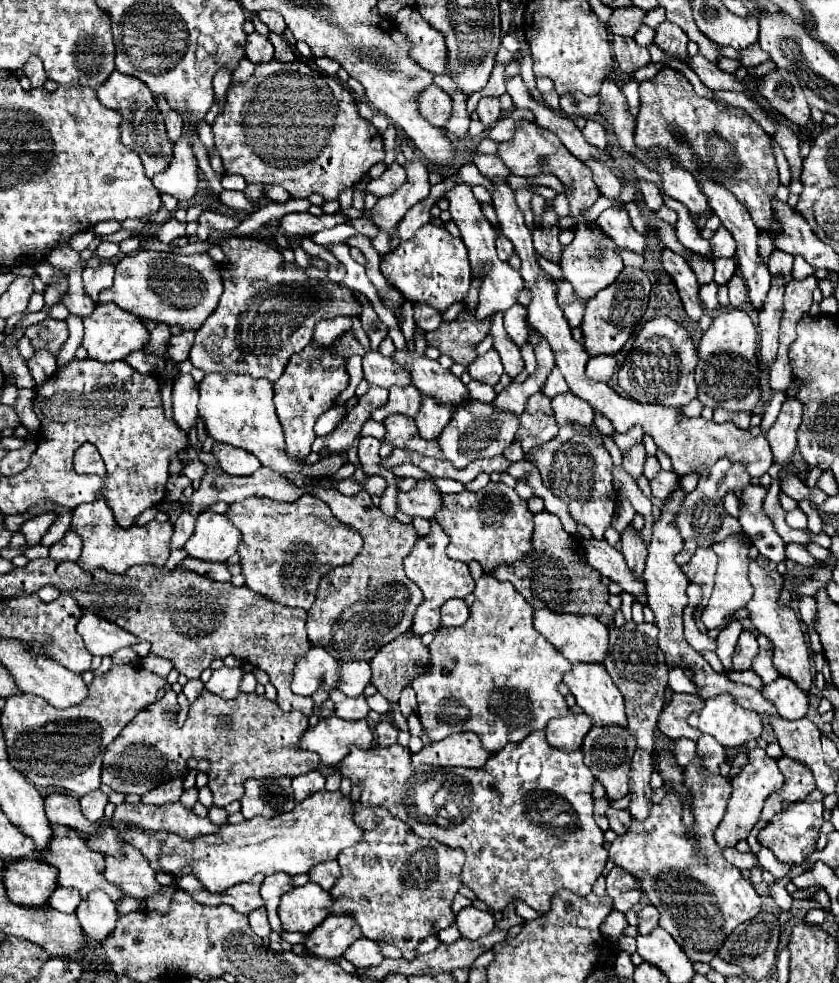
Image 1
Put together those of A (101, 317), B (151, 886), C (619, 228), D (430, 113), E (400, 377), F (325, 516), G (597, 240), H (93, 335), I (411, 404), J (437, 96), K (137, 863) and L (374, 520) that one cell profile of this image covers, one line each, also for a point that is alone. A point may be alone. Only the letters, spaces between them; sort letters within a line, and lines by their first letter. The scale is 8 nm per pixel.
A H
B K
C
D J
E
F
G
I
L

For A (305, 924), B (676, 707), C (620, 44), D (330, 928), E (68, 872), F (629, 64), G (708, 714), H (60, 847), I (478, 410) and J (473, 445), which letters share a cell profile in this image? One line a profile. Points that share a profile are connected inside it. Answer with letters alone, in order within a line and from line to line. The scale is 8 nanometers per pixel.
A
B
C F
D
E H
G
I J

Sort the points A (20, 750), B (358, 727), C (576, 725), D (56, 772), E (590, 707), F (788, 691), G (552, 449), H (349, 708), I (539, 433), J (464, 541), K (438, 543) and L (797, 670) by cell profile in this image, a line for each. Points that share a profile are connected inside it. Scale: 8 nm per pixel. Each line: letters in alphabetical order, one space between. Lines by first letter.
A D
B
C
E
F
G
H
I
J
K
L

